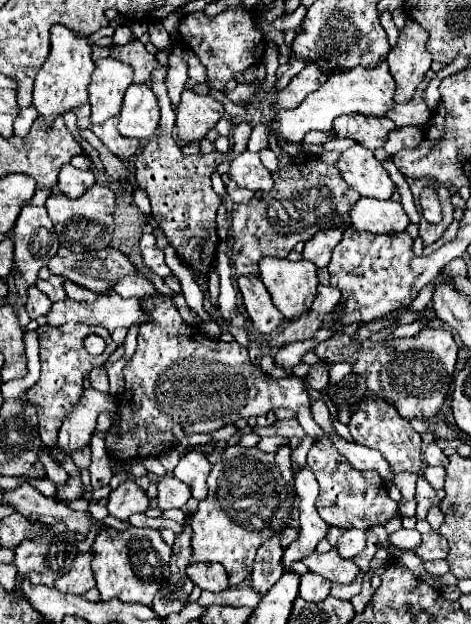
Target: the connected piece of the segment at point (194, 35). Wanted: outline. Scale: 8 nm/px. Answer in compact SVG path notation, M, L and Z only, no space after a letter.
M226 7L214 17L206 17L204 13L190 13L182 17L178 31L182 41L198 55L200 63L206 67L208 85L218 91L222 91L236 73L244 73L264 55L264 35L252 17L252 11L244 7Z

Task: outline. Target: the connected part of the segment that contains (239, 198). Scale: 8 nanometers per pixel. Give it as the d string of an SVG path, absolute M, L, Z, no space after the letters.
M228 181L226 193L228 193L228 197L230 197L234 203L248 203L248 201L252 199L252 195L254 195L254 191L242 189L242 187L238 187L234 181Z

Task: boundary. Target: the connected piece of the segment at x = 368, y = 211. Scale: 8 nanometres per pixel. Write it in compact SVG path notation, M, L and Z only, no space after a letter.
M360 197L350 213L352 227L376 234L400 233L410 223L402 205L392 199Z

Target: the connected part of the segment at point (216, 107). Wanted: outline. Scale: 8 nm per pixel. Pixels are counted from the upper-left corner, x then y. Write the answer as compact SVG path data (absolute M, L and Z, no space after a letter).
M186 89L176 109L178 139L184 143L200 141L202 137L206 137L208 129L212 129L222 119L222 115L222 103L208 95L198 95L192 89Z

